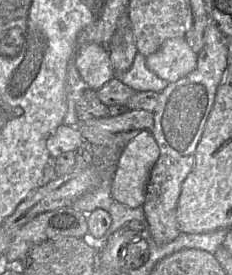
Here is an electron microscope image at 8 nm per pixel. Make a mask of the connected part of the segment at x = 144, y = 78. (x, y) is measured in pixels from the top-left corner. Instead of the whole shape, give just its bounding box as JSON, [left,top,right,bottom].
[114,52,170,93]

